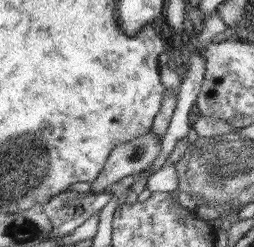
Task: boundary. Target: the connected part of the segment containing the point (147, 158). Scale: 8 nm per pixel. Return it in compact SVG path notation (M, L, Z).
M151 131L116 146L107 159L106 168L91 183L91 191L103 192L106 187L128 175L147 171L161 152L161 141Z

